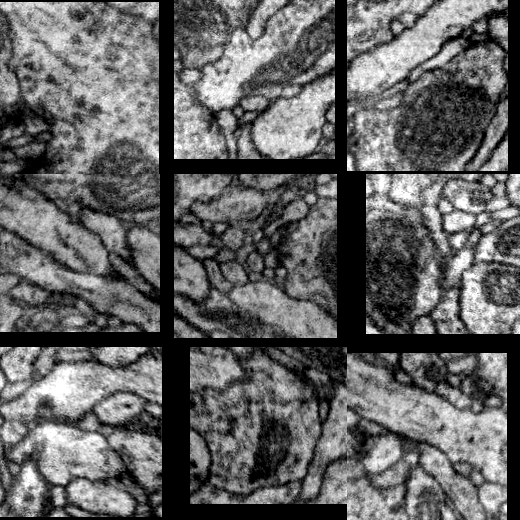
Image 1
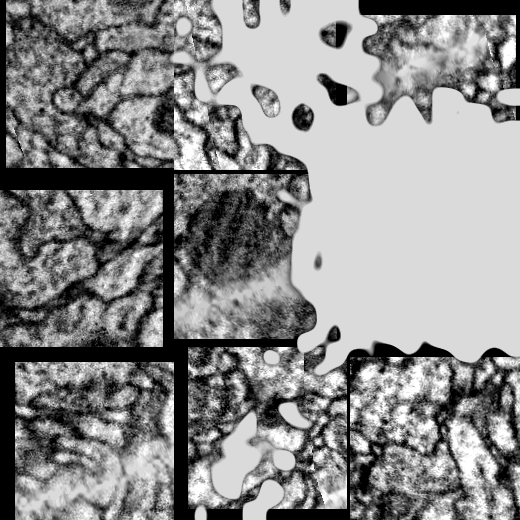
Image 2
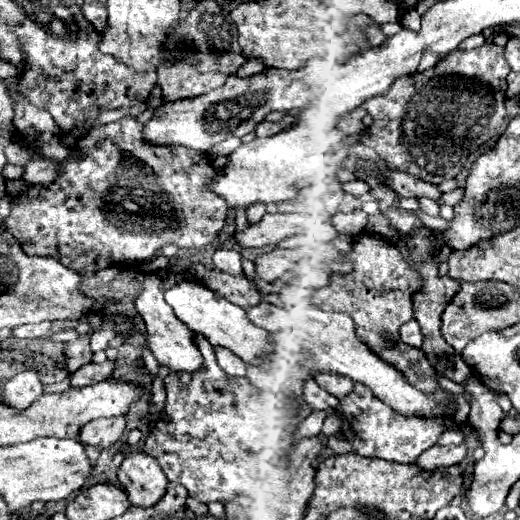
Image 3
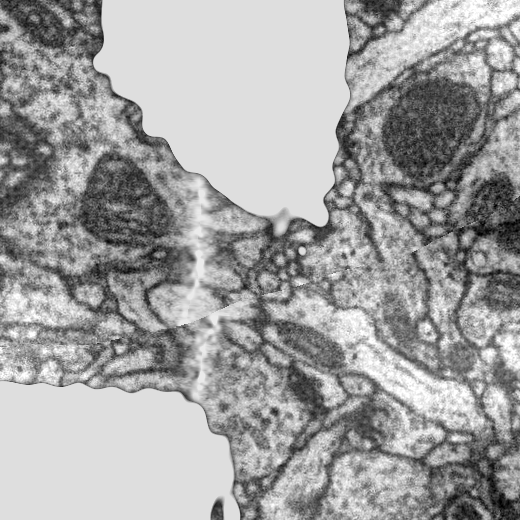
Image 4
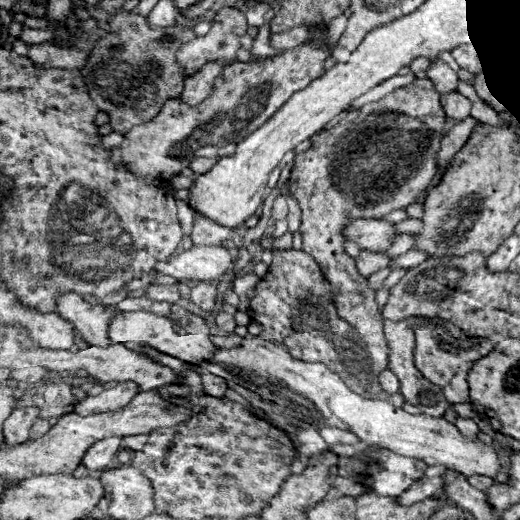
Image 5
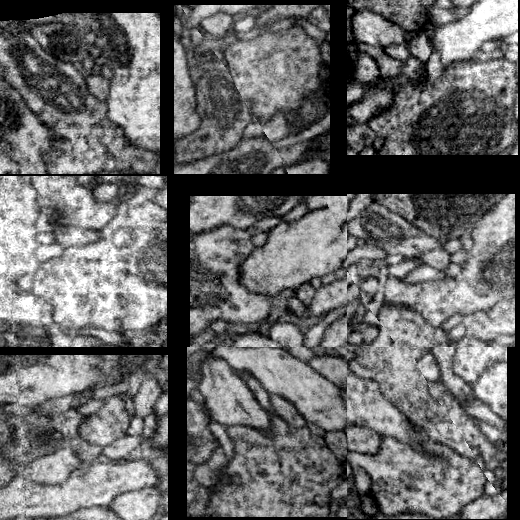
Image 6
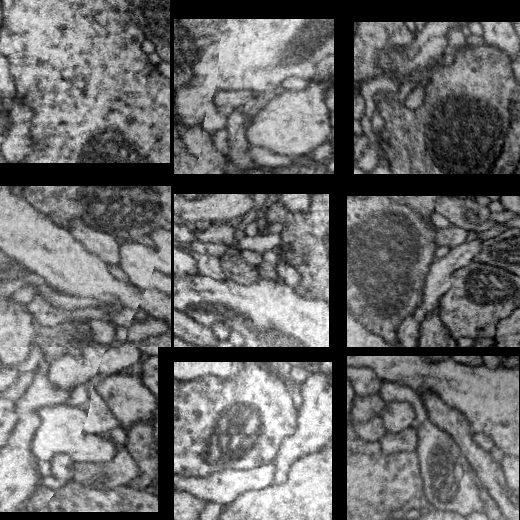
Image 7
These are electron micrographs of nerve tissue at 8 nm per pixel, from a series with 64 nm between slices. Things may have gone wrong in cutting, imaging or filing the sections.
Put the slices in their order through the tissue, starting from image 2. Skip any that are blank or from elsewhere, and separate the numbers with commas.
2, 6, 3, 4, 5, 1, 7

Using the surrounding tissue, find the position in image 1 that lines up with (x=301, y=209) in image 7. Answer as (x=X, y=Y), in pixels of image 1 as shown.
(x=296, y=216)

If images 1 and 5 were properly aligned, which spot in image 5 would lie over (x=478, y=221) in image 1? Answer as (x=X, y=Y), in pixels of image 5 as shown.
(x=393, y=262)

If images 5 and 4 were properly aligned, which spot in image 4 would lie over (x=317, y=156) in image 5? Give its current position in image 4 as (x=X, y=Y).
(x=376, y=124)

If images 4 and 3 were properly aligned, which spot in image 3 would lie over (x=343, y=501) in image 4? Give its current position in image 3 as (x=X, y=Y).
(x=327, y=505)

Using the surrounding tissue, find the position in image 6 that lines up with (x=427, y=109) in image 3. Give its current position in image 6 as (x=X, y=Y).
(x=438, y=127)

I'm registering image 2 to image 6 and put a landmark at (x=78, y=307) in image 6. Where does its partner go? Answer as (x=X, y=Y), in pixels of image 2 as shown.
(x=39, y=384)

